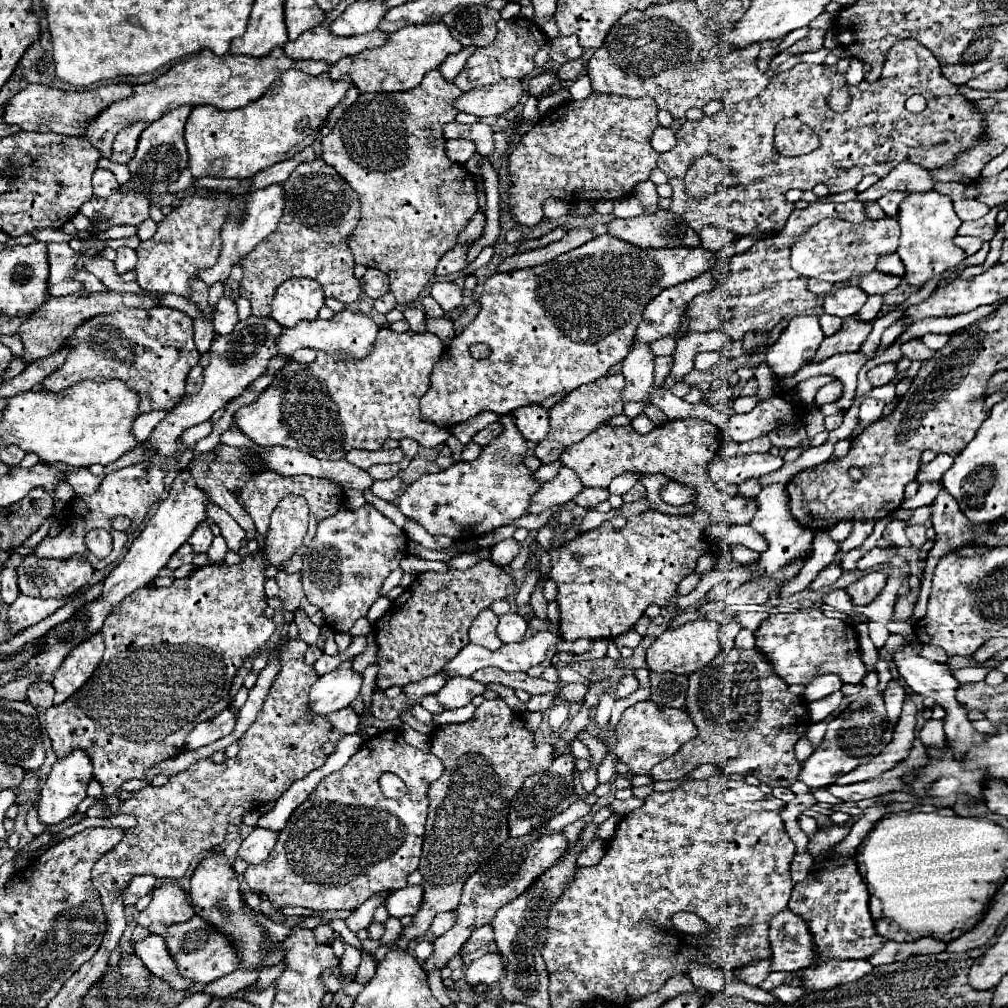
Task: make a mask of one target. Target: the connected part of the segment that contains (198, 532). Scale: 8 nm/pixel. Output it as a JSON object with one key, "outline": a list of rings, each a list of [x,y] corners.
{"outline":[[[199,523],[199,527],[193,531],[193,535],[189,537],[189,543],[193,545],[193,549],[195,549],[195,553],[205,553],[207,549],[209,549],[209,545],[211,545],[211,541],[213,541],[213,533],[211,533],[211,527],[209,527],[209,523]]]}

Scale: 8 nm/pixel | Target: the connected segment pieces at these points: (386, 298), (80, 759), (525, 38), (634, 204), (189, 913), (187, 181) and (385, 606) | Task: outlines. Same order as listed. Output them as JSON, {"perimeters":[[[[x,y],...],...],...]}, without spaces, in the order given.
{"perimeters":[[[[387,291],[387,293],[385,293],[385,295],[381,295],[379,299],[375,299],[375,301],[373,301],[373,307],[375,307],[379,313],[387,313],[387,311],[391,311],[391,309],[395,307],[393,293],[391,293],[391,291]]],[[[73,751],[65,759],[59,759],[53,765],[53,769],[51,769],[41,793],[39,793],[39,819],[41,819],[41,823],[45,827],[51,827],[51,825],[61,823],[69,815],[73,815],[77,811],[77,805],[87,797],[87,785],[91,779],[93,779],[93,767],[91,767],[91,761],[85,755],[85,751]]],[[[513,17],[513,19],[499,19],[497,21],[497,37],[489,47],[479,47],[463,67],[463,71],[455,77],[455,85],[461,91],[471,91],[475,87],[483,85],[493,85],[499,83],[501,79],[515,77],[515,79],[525,79],[535,63],[533,57],[535,53],[547,43],[545,33],[537,27],[535,21],[527,17]]],[[[635,197],[617,199],[613,203],[615,203],[615,211],[613,211],[615,217],[633,217],[633,215],[641,213],[641,205],[639,205],[639,201]]],[[[163,883],[155,889],[151,903],[137,915],[137,923],[151,933],[165,937],[169,923],[181,923],[193,917],[193,907],[187,903],[185,891],[173,883]]],[[[184,169],[181,172],[181,175],[179,176],[179,179],[177,179],[177,181],[171,183],[171,185],[168,185],[169,187],[169,193],[175,193],[175,192],[179,192],[181,190],[184,190],[186,188],[188,188],[192,181],[193,181],[194,177],[191,174],[191,172],[189,171],[189,169]]],[[[381,595],[369,609],[367,619],[369,622],[376,622],[376,620],[383,617],[389,611],[389,607],[391,607],[391,601],[387,596]]]]}

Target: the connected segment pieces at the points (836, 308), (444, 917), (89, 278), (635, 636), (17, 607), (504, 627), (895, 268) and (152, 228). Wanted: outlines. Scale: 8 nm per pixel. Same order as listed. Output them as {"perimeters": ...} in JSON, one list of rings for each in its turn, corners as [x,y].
{"perimeters":[[[[839,287],[837,291],[833,291],[831,295],[825,297],[823,311],[845,319],[845,317],[859,313],[859,309],[865,305],[867,297],[869,295],[865,291],[861,291],[859,287]]],[[[455,911],[441,913],[441,915],[435,917],[435,921],[433,921],[433,925],[431,925],[431,933],[433,933],[435,937],[443,935],[443,933],[447,933],[447,931],[455,925],[455,921],[457,921],[457,913],[455,913]]],[[[81,269],[81,271],[77,271],[75,273],[75,277],[73,277],[75,281],[79,281],[81,285],[83,285],[83,289],[85,291],[109,291],[95,275],[91,275],[89,271],[85,271],[85,269]]],[[[631,629],[631,631],[627,631],[627,633],[623,633],[623,635],[619,635],[617,639],[615,639],[615,643],[617,643],[617,647],[621,647],[621,645],[627,645],[627,647],[637,647],[639,643],[641,643],[641,635],[635,631],[635,629]]],[[[21,593],[15,599],[15,603],[9,605],[9,621],[13,623],[11,631],[19,633],[19,631],[39,623],[41,619],[45,619],[47,615],[57,611],[67,601],[69,599],[49,599],[49,601],[45,601],[45,599],[37,599],[37,597]]],[[[505,613],[499,617],[497,635],[503,643],[521,641],[527,633],[527,621],[519,613]]],[[[887,253],[887,255],[879,255],[877,259],[877,271],[881,273],[889,273],[889,275],[903,275],[905,267],[901,267],[901,259],[897,253]]],[[[147,219],[147,221],[143,221],[143,223],[139,225],[137,237],[139,237],[141,241],[147,241],[147,239],[151,239],[151,237],[155,235],[155,231],[157,231],[157,225],[155,225],[155,221],[153,221],[153,219]]]]}

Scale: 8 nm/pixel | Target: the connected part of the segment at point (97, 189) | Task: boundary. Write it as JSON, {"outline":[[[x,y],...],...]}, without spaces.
{"outline":[[[95,169],[93,173],[93,195],[107,199],[111,197],[115,191],[119,189],[119,183],[115,179],[115,175],[107,169]]]}

